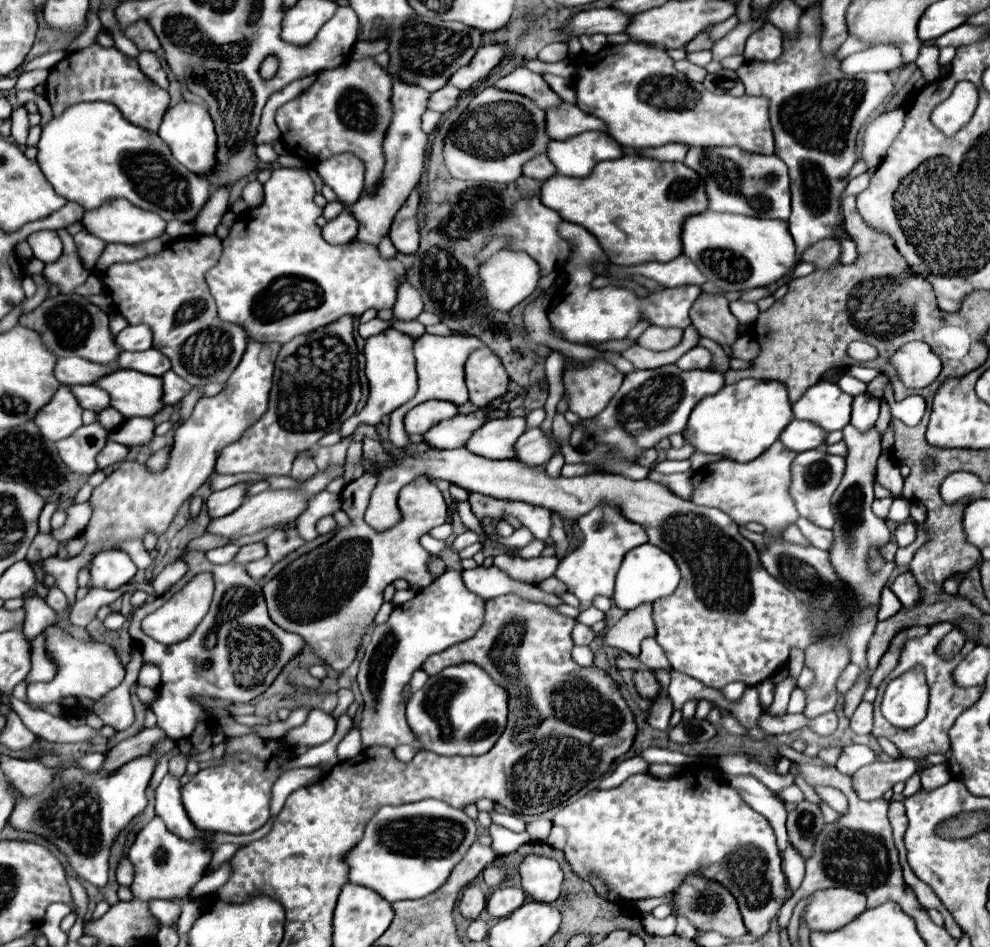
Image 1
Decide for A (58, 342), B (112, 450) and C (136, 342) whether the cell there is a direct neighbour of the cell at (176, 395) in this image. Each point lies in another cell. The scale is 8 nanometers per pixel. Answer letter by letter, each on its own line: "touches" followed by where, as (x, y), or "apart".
A: apart
B: apart
C: apart

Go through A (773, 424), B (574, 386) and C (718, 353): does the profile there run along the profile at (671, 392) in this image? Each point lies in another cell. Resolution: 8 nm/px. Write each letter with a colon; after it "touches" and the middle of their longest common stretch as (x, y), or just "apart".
A: touches (697, 404)
B: touches (608, 403)
C: touches (715, 371)

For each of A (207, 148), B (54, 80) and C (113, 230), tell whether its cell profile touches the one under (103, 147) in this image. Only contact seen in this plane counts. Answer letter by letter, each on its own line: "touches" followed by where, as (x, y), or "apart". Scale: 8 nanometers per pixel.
A: touches (176, 157)
B: touches (115, 107)
C: touches (133, 205)

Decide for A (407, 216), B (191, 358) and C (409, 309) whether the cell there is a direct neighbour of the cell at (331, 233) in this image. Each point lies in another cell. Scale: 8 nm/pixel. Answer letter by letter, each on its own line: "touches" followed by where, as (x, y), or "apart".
A: apart
B: apart
C: apart

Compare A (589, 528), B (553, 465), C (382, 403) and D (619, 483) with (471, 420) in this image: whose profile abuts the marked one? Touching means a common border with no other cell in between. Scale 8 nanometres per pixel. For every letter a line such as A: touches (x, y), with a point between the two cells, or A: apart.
A: apart
B: apart
C: apart
D: touches (450, 448)

